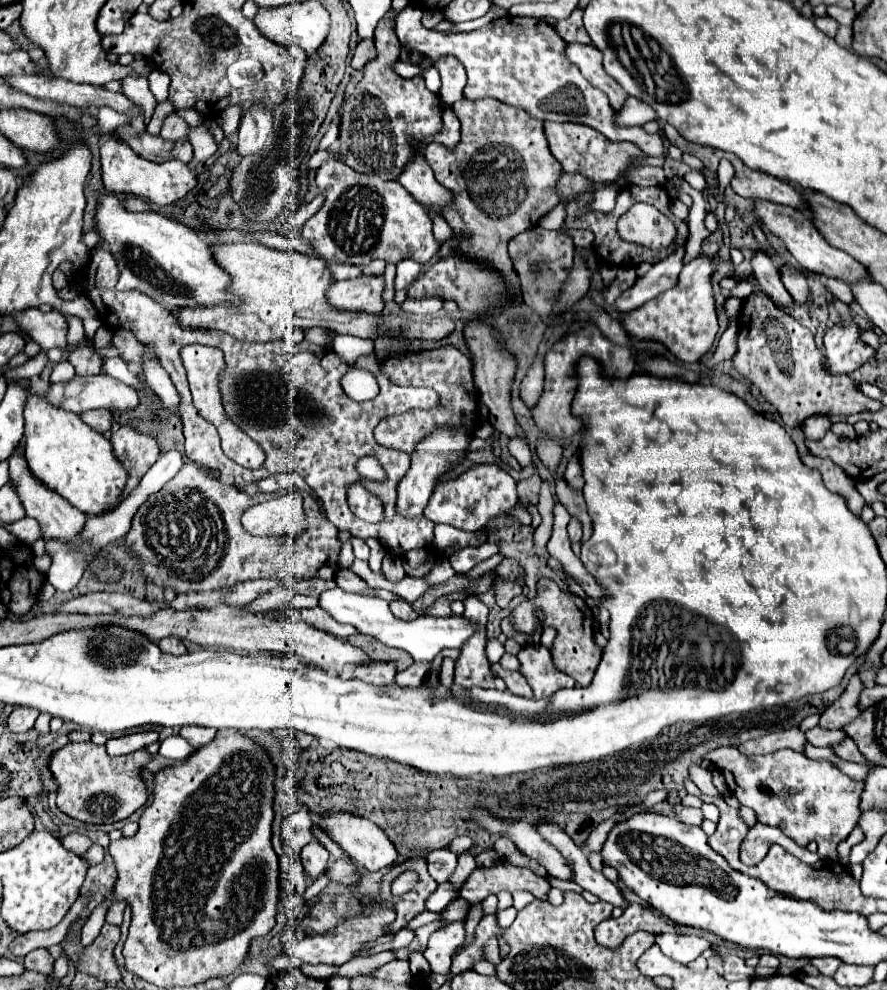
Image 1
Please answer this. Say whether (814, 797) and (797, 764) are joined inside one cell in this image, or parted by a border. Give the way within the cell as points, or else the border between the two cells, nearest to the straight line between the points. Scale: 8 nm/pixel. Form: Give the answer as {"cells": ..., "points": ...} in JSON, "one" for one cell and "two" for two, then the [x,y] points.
{"cells":"one","points":[[809,780]]}

